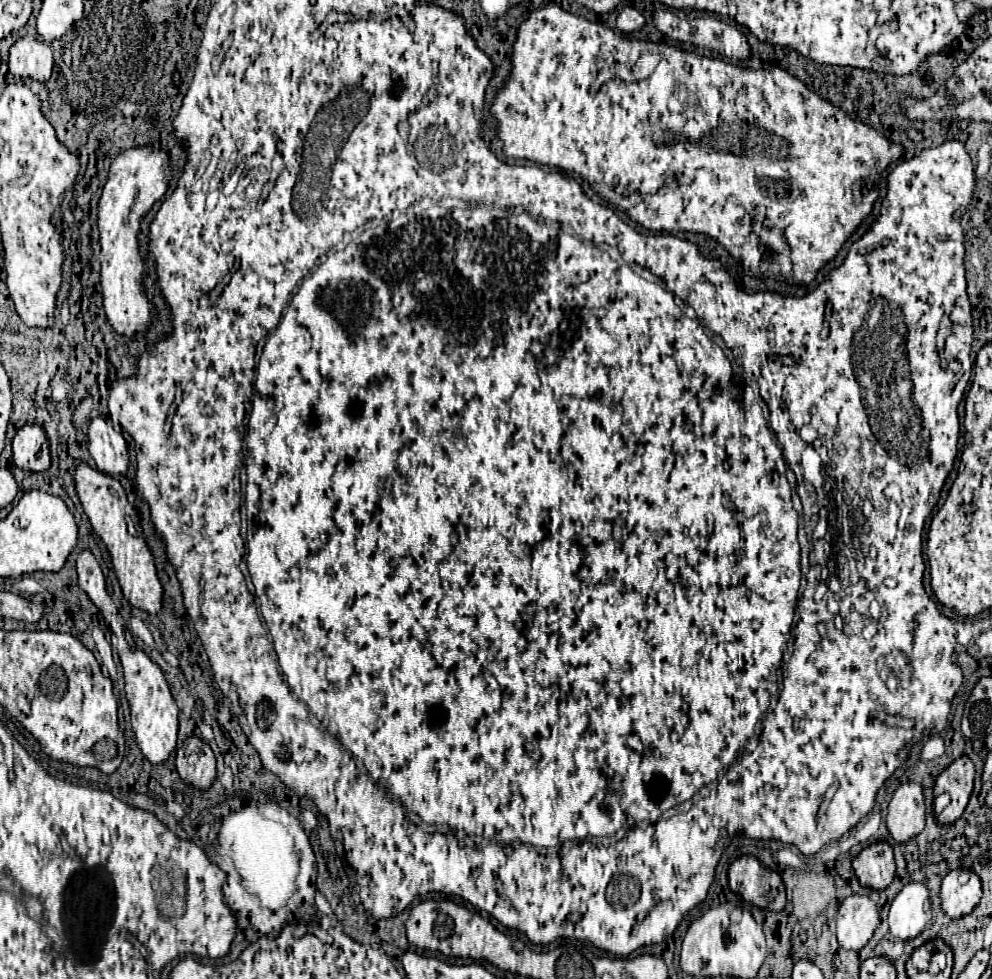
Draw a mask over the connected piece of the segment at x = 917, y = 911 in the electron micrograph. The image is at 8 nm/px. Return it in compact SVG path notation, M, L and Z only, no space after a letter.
M910 882L900 890L890 906L890 934L900 940L912 940L926 928L930 914L928 888L920 882Z

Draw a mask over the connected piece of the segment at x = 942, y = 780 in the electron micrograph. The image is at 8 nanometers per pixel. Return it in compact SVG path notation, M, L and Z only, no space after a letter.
M960 756L958 760L954 760L938 778L936 778L936 786L934 786L934 794L942 794L948 792L952 802L936 816L938 824L954 824L972 794L972 782L974 782L974 764L970 762L968 756Z

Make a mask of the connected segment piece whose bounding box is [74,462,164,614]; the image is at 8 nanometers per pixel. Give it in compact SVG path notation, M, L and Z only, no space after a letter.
M76 462L74 482L76 482L76 490L80 496L82 508L88 514L94 532L104 540L104 544L112 556L112 564L114 564L114 570L116 570L116 576L118 576L118 582L120 582L124 596L130 600L132 606L146 610L148 614L158 614L162 608L164 588L162 588L162 582L156 572L154 556L152 556L144 536L130 536L128 534L128 528L126 528L126 508L128 508L126 490L122 488L122 484L114 476L102 474L84 462Z

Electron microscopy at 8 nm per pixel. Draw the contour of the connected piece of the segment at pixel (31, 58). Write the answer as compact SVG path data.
M20 38L10 48L8 68L10 74L16 78L32 78L38 82L46 82L52 76L52 50L40 38Z

